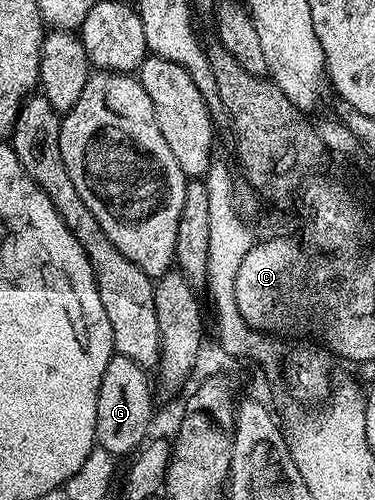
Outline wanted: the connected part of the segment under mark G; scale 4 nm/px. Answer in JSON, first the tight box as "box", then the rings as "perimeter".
{"box":[96,354,154,457],"perimeter":[[[113,354],[112,360],[110,361],[110,365],[106,367],[106,373],[102,375],[102,385],[98,391],[98,417],[96,418],[96,442],[98,447],[102,450],[106,450],[109,454],[115,457],[121,457],[121,455],[125,455],[125,457],[131,456],[133,453],[140,450],[141,447],[144,446],[146,440],[149,438],[150,432],[148,430],[152,427],[152,391],[154,395],[154,387],[148,384],[148,375],[149,372],[145,370],[143,367],[139,367],[134,361],[130,361],[130,357],[126,357],[125,355]]]}

